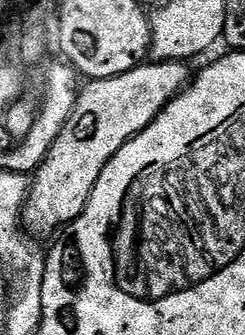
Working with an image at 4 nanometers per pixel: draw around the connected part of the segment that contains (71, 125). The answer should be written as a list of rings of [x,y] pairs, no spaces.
[[[179,61],[145,63],[122,75],[114,75],[110,79],[89,80],[85,84],[88,86],[85,89],[83,86],[77,92],[76,105],[72,108],[72,114],[66,119],[58,139],[54,139],[42,164],[35,166],[36,178],[34,176],[31,178],[22,214],[23,228],[29,234],[52,232],[55,234],[61,227],[71,226],[73,221],[79,219],[98,183],[98,175],[102,175],[106,163],[110,163],[110,159],[114,159],[114,155],[128,140],[140,134],[176,98],[176,94],[190,80],[188,68],[187,64]]]

